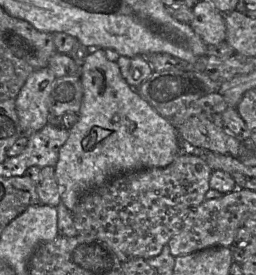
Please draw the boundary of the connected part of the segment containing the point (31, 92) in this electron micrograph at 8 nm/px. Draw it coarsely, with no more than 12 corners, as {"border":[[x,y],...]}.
{"border":[[35,69],[16,98],[27,138],[50,118],[56,79]]}

